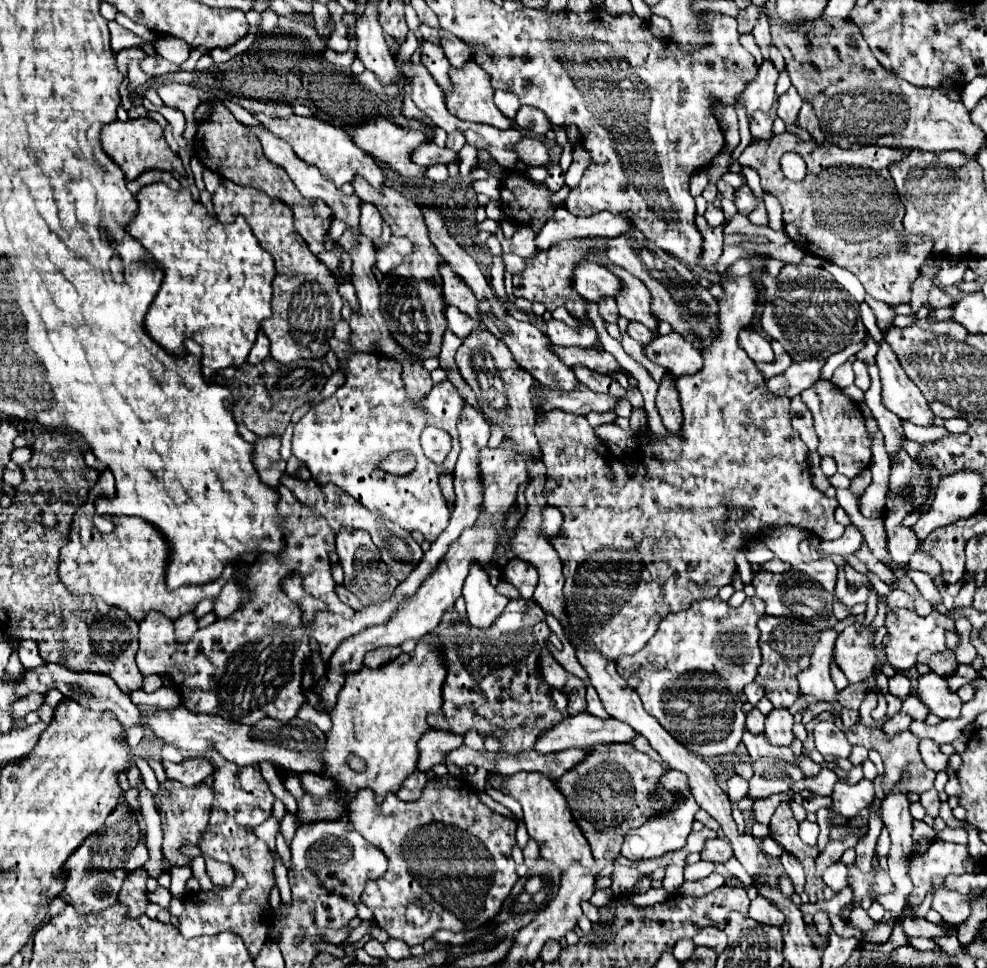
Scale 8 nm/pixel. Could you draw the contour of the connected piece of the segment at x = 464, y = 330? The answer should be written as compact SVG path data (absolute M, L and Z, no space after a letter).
M448 307L446 309L446 317L448 317L448 327L458 335L458 337L468 337L474 331L474 321L470 317L466 317L462 311L458 311L456 307Z

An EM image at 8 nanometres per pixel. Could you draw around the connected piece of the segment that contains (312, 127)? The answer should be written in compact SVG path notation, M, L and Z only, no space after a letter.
M256 113L254 117L268 131L272 131L272 133L280 135L282 139L286 139L300 159L304 159L306 163L318 167L320 173L326 179L330 179L336 187L342 187L344 183L352 181L356 175L362 175L374 189L380 191L380 185L386 179L382 169L376 165L376 161L366 151L360 151L360 147L356 147L352 137L342 127L336 127L336 125L332 125L328 121L320 121L318 117L294 115L294 117L288 117L288 119L278 119L278 117L268 117L264 113Z

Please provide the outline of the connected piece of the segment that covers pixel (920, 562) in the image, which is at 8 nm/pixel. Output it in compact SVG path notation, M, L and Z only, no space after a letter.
M918 547L918 551L912 553L912 557L910 557L910 561L908 561L908 569L924 571L924 573L928 573L930 577L940 575L940 563L936 563L936 559L930 557L930 555L924 555L924 553L920 551L920 547Z

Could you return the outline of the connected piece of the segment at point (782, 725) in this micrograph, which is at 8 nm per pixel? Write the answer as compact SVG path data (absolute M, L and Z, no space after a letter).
M778 707L772 709L770 715L766 715L764 733L772 745L790 745L794 741L792 725L794 725L792 713L786 707Z

